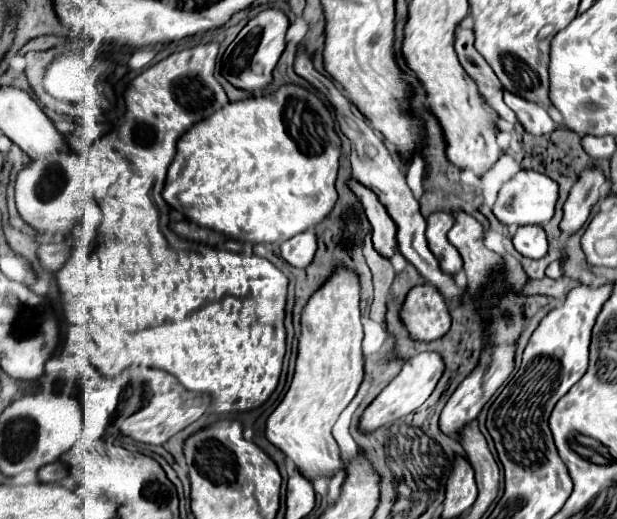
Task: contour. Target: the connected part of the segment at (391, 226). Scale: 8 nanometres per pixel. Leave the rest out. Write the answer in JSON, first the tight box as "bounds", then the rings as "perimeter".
{"bounds":[347,177,397,259],"perimeter":[[[353,177],[347,179],[347,185],[351,185],[351,189],[355,189],[355,197],[363,201],[363,211],[373,227],[375,249],[389,259],[397,249],[395,223],[391,221],[391,217],[387,217],[387,209],[383,209],[383,205],[375,201],[375,193],[371,193],[371,189],[363,189],[363,185],[359,185],[359,181],[355,181]]]}

